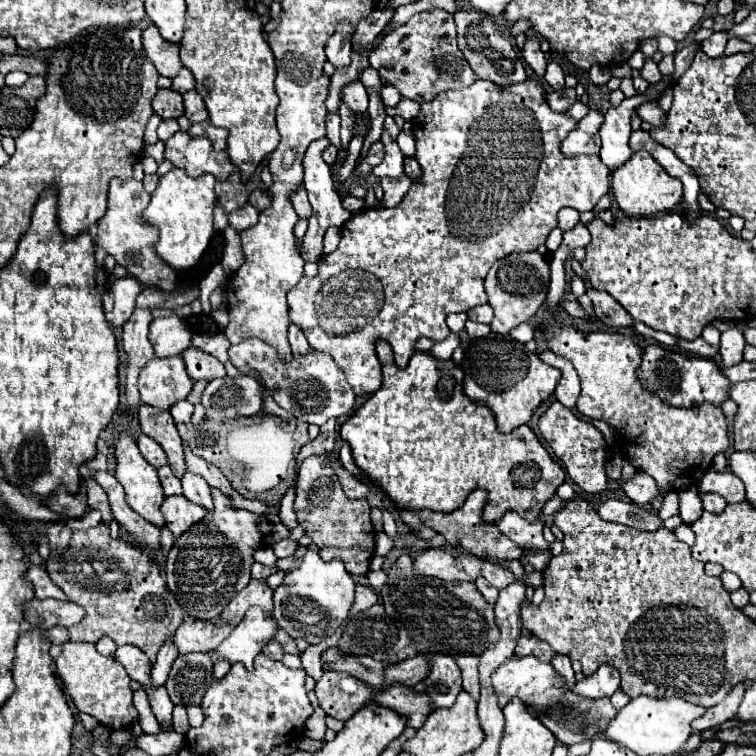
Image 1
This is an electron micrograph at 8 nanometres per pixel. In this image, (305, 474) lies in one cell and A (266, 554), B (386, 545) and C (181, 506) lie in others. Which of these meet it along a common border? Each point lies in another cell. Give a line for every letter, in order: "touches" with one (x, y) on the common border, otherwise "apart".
A: apart
B: touches (374, 543)
C: apart

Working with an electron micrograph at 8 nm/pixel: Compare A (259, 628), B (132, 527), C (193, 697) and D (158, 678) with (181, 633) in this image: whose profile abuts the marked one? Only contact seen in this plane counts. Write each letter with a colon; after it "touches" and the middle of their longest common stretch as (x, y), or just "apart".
A: touches (223, 639)
B: apart
C: touches (195, 651)
D: touches (175, 644)

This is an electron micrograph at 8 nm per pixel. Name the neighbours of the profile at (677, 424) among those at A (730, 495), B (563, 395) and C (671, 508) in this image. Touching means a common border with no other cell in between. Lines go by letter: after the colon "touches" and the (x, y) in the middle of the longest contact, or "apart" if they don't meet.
A: touches (701, 478)
B: touches (573, 368)
C: touches (664, 498)

